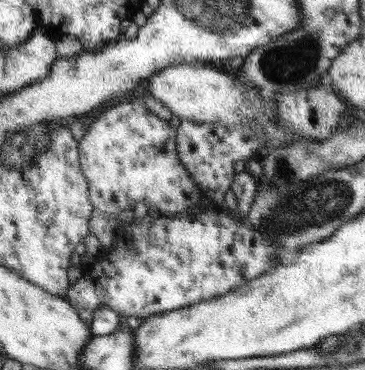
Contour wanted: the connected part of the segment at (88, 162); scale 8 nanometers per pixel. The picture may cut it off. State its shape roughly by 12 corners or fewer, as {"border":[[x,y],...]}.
{"border":[[118,100],[79,142],[95,211],[171,218],[201,191],[177,131]]}

